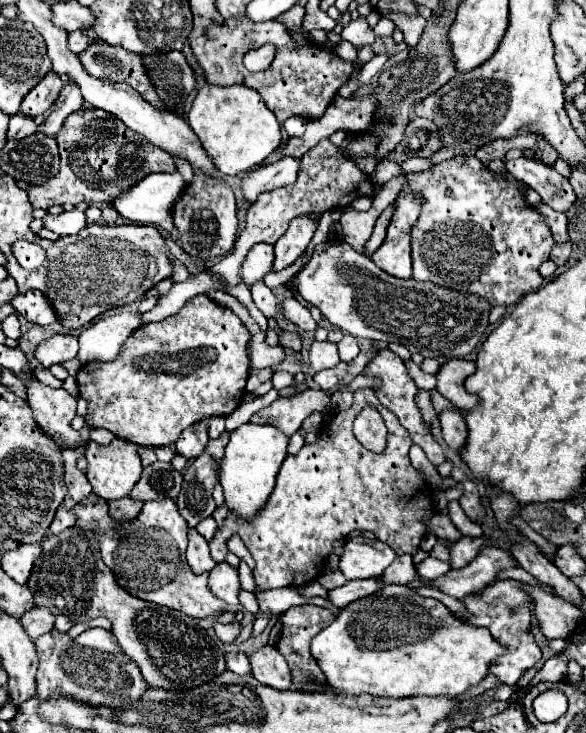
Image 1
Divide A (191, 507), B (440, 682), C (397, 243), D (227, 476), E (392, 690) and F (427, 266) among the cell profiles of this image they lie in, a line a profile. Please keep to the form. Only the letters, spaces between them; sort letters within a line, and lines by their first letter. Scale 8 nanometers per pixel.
A
B E
C
D
F

